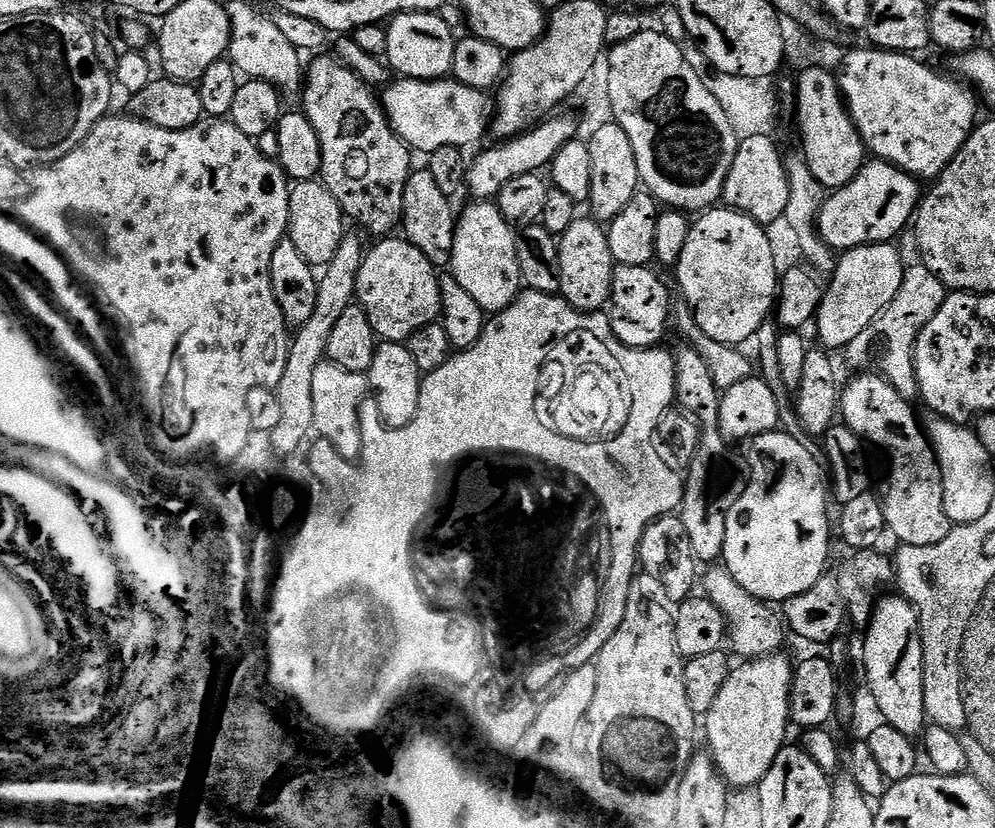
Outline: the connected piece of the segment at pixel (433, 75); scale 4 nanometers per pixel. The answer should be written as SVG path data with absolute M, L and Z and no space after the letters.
M402 12L387 21L388 55L386 64L397 77L410 80L442 80L452 71L457 37L434 12Z

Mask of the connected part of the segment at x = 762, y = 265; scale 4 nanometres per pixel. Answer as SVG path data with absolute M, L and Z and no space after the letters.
M727 206L707 209L691 225L674 271L680 292L696 315L695 327L711 339L726 345L743 345L743 340L751 341L763 320L773 315L778 269L772 240L764 232L765 225Z

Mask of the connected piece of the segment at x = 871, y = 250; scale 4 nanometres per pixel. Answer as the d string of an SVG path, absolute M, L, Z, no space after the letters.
M895 243L867 244L851 248L837 259L832 280L823 289L823 300L816 312L814 327L824 350L844 350L866 326L870 326L894 302L894 294L902 287L906 257Z

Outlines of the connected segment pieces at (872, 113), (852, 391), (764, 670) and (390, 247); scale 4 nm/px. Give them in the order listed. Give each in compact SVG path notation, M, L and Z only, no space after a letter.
M871 46L863 47L854 49L845 58L844 65L838 68L838 79L840 92L848 105L854 126L864 140L865 149L875 159L884 160L921 181L935 181L944 172L944 167L958 154L958 150L962 150L978 123L977 93L955 75L943 76L942 73L935 72L915 55L907 52L883 52L882 49Z
M856 374L849 384L843 385L840 393L839 415L842 417L843 427L849 428L855 436L859 436L865 445L877 448L888 459L888 493L883 493L884 513L888 522L888 532L897 536L900 544L910 546L934 546L934 542L942 542L946 534L953 530L952 519L946 514L944 505L944 479L940 477L940 465L936 462L925 429L916 421L913 405L890 386L890 382L879 374Z
M784 654L762 656L737 663L732 673L726 678L726 686L722 686L722 691L718 694L714 706L710 706L702 724L703 735L704 732L708 735L706 748L716 763L716 769L733 789L755 789L774 765L779 752L785 748L792 718L790 702L792 701L793 673L793 661L788 661Z
M384 238L367 249L364 261L358 270L358 286L355 303L366 310L366 318L370 318L370 326L374 326L377 337L384 342L406 342L414 334L414 330L422 330L422 326L435 324L440 320L440 276L422 250L403 238Z

